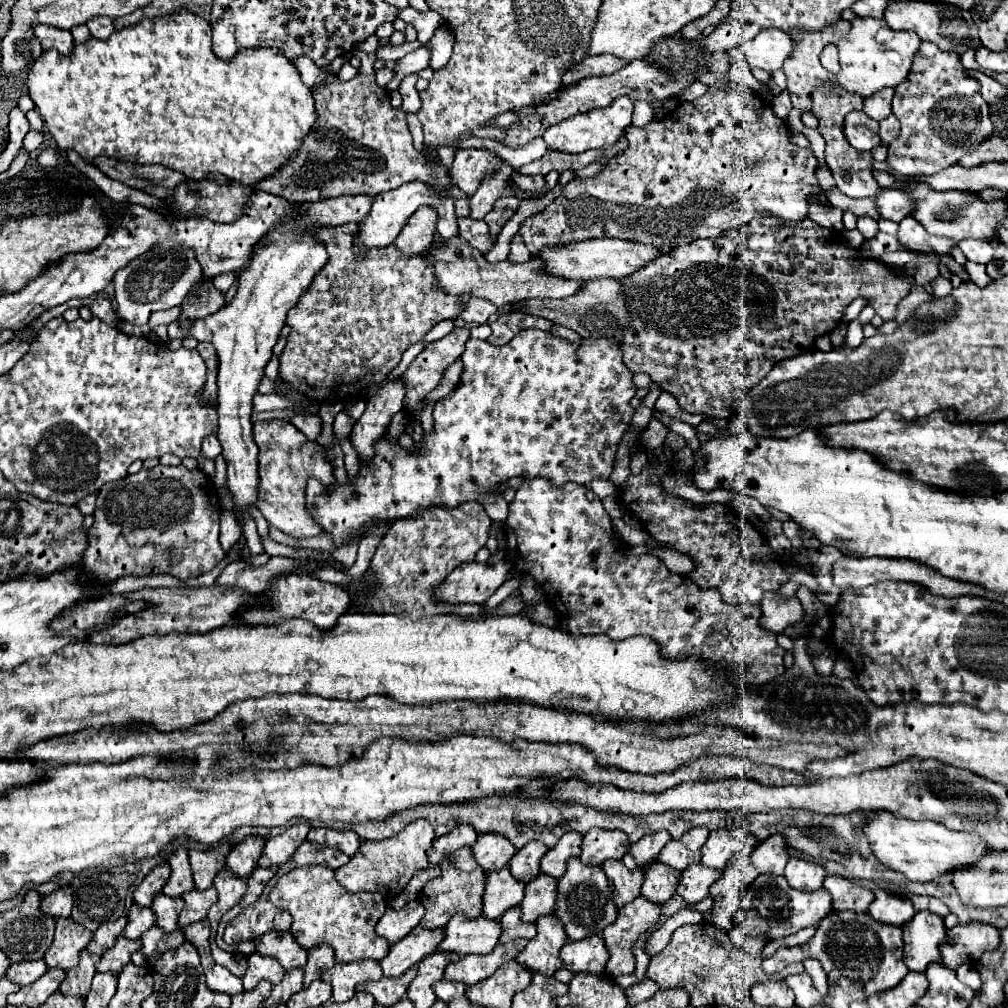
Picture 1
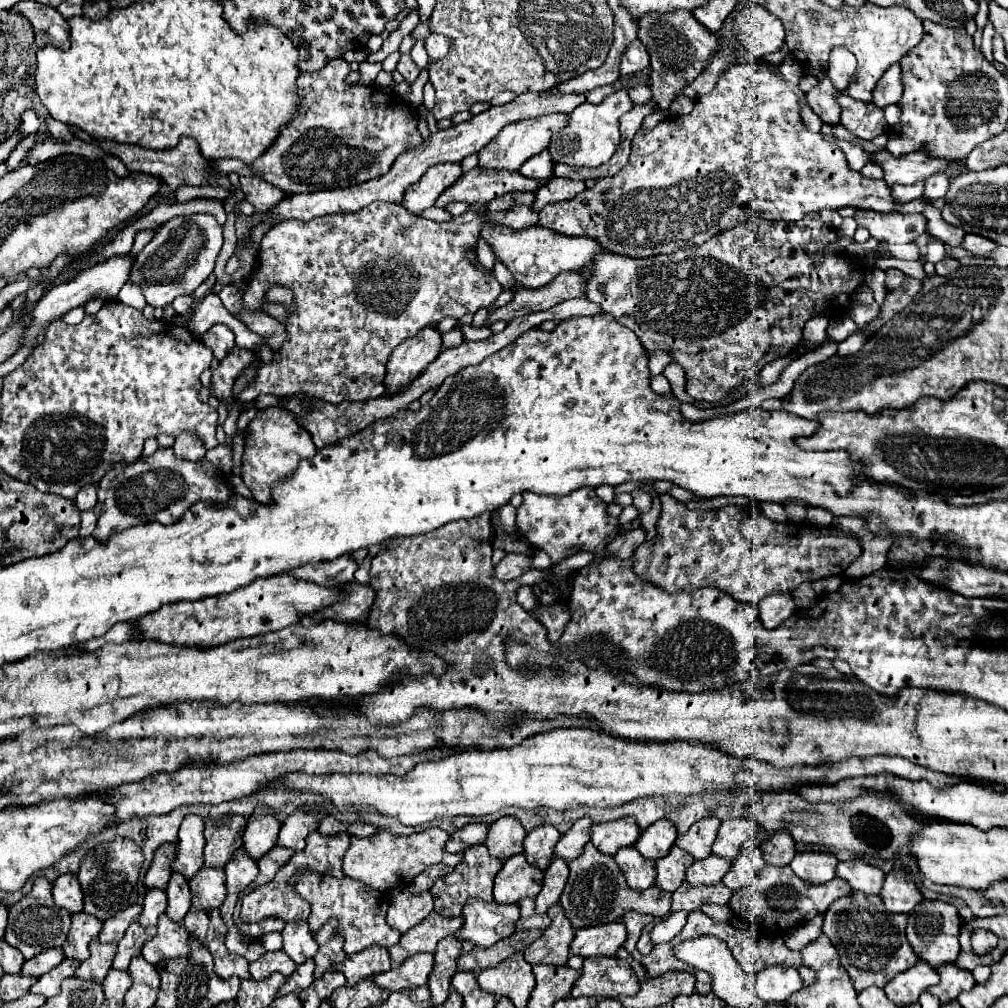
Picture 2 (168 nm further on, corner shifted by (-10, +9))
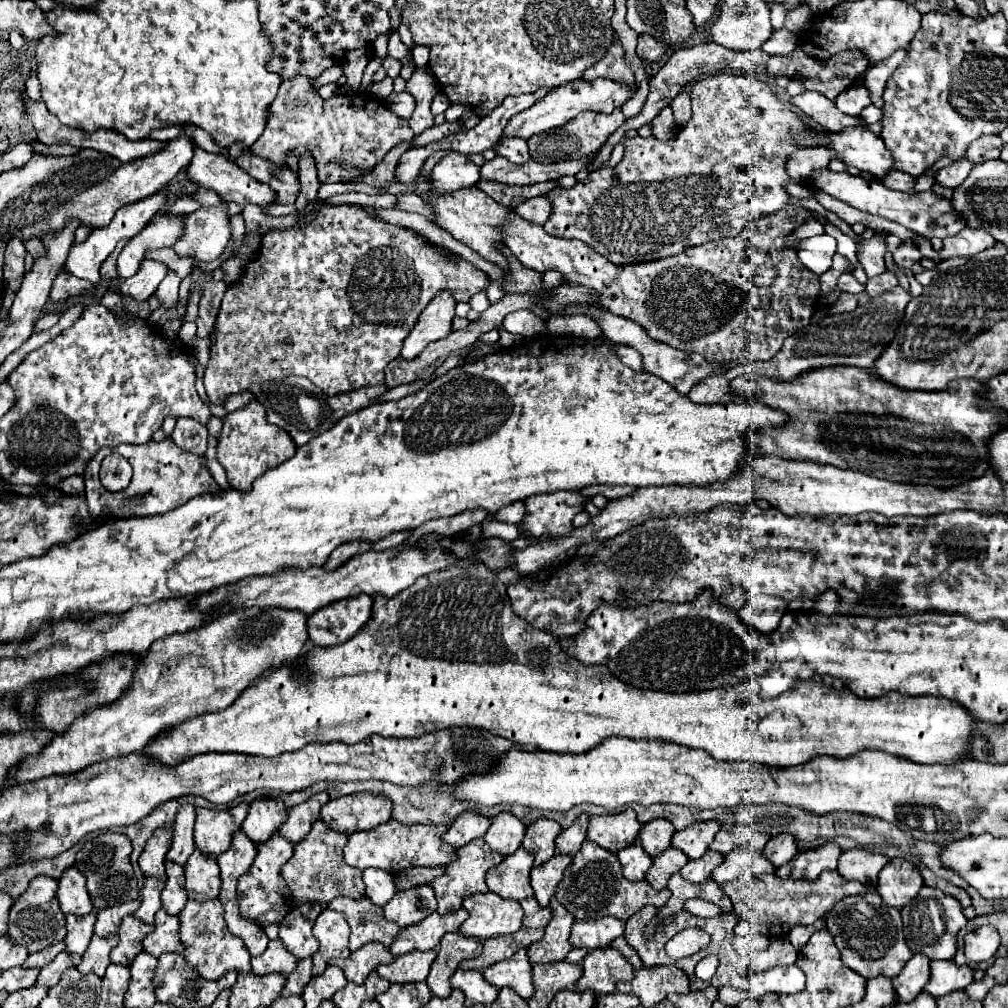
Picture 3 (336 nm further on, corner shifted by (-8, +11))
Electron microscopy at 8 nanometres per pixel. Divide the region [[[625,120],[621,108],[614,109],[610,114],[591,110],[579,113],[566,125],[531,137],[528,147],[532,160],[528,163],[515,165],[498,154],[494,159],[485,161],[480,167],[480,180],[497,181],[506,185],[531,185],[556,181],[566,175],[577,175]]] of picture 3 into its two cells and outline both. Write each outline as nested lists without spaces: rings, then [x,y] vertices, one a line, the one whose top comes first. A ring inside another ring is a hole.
[[[621,108],[614,109],[614,112],[610,114],[591,112],[591,110],[579,113],[566,125],[551,129],[551,132],[539,133],[539,135],[531,137],[528,147],[532,160],[539,163],[553,164],[593,156],[600,150],[607,138],[623,125],[625,120]]]
[[[497,156],[487,160],[480,167],[480,180],[497,181],[506,185],[531,185],[556,181],[566,175],[577,175],[593,159],[586,156],[579,160],[545,164],[534,160],[521,165],[510,163],[505,157]]]

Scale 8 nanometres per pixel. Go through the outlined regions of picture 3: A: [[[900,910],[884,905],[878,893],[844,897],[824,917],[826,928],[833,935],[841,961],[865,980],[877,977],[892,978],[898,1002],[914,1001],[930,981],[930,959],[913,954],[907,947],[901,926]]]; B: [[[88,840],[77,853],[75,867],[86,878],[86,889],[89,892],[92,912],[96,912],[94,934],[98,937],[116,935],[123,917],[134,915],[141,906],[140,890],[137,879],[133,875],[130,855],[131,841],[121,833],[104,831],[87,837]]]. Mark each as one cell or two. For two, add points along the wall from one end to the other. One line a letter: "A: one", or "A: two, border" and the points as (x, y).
A: two, border (913, 954), (902, 967), (892, 978)
B: two, border (139, 898), (107, 906), (96, 912)

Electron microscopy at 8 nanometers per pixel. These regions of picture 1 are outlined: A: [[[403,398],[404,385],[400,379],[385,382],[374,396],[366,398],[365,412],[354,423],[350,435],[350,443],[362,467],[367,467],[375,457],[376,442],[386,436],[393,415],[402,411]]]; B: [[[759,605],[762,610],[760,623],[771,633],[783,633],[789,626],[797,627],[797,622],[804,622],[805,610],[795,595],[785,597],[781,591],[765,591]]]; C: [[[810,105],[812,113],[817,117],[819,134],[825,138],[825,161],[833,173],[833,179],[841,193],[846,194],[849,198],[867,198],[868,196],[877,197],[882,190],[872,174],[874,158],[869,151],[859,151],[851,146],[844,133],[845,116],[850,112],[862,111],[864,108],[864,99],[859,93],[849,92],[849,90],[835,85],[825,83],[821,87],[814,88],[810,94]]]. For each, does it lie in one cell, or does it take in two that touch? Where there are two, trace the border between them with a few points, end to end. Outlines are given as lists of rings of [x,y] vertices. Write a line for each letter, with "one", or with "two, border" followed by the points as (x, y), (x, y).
A: one
B: one
C: one

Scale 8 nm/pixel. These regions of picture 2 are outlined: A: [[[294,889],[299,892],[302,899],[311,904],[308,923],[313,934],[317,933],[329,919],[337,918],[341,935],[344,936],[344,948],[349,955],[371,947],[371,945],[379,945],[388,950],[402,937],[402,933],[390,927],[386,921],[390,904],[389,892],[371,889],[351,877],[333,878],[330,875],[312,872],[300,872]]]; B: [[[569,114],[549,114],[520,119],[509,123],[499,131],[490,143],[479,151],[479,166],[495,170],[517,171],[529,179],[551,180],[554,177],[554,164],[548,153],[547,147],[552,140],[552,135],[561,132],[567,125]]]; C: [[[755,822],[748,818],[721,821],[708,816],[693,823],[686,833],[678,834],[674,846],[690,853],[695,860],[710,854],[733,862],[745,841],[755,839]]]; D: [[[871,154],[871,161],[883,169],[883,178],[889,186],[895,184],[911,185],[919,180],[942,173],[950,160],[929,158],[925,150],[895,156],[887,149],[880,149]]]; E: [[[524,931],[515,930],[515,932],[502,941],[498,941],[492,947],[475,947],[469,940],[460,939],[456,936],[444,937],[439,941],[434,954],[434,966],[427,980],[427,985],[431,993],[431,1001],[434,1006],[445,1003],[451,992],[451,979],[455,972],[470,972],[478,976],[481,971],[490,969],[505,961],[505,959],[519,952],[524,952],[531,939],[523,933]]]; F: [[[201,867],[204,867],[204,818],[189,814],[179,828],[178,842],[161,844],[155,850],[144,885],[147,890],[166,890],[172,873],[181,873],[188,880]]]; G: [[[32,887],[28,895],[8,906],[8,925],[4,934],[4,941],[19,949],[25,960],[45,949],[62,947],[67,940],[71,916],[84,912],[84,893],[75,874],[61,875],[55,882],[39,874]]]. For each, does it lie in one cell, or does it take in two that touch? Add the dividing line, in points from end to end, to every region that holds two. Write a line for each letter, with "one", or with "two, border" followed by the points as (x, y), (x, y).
A: one
B: two, border (545, 150), (540, 150), (529, 157), (519, 169)
C: two, border (721, 821), (711, 846), (712, 853)
D: one
E: two, border (474, 946), (456, 960), (458, 970)
F: two, border (176, 844), (175, 856), (171, 863), (173, 872)
G: two, border (52, 882), (51, 894), (54, 902), (62, 906), (71, 915)

